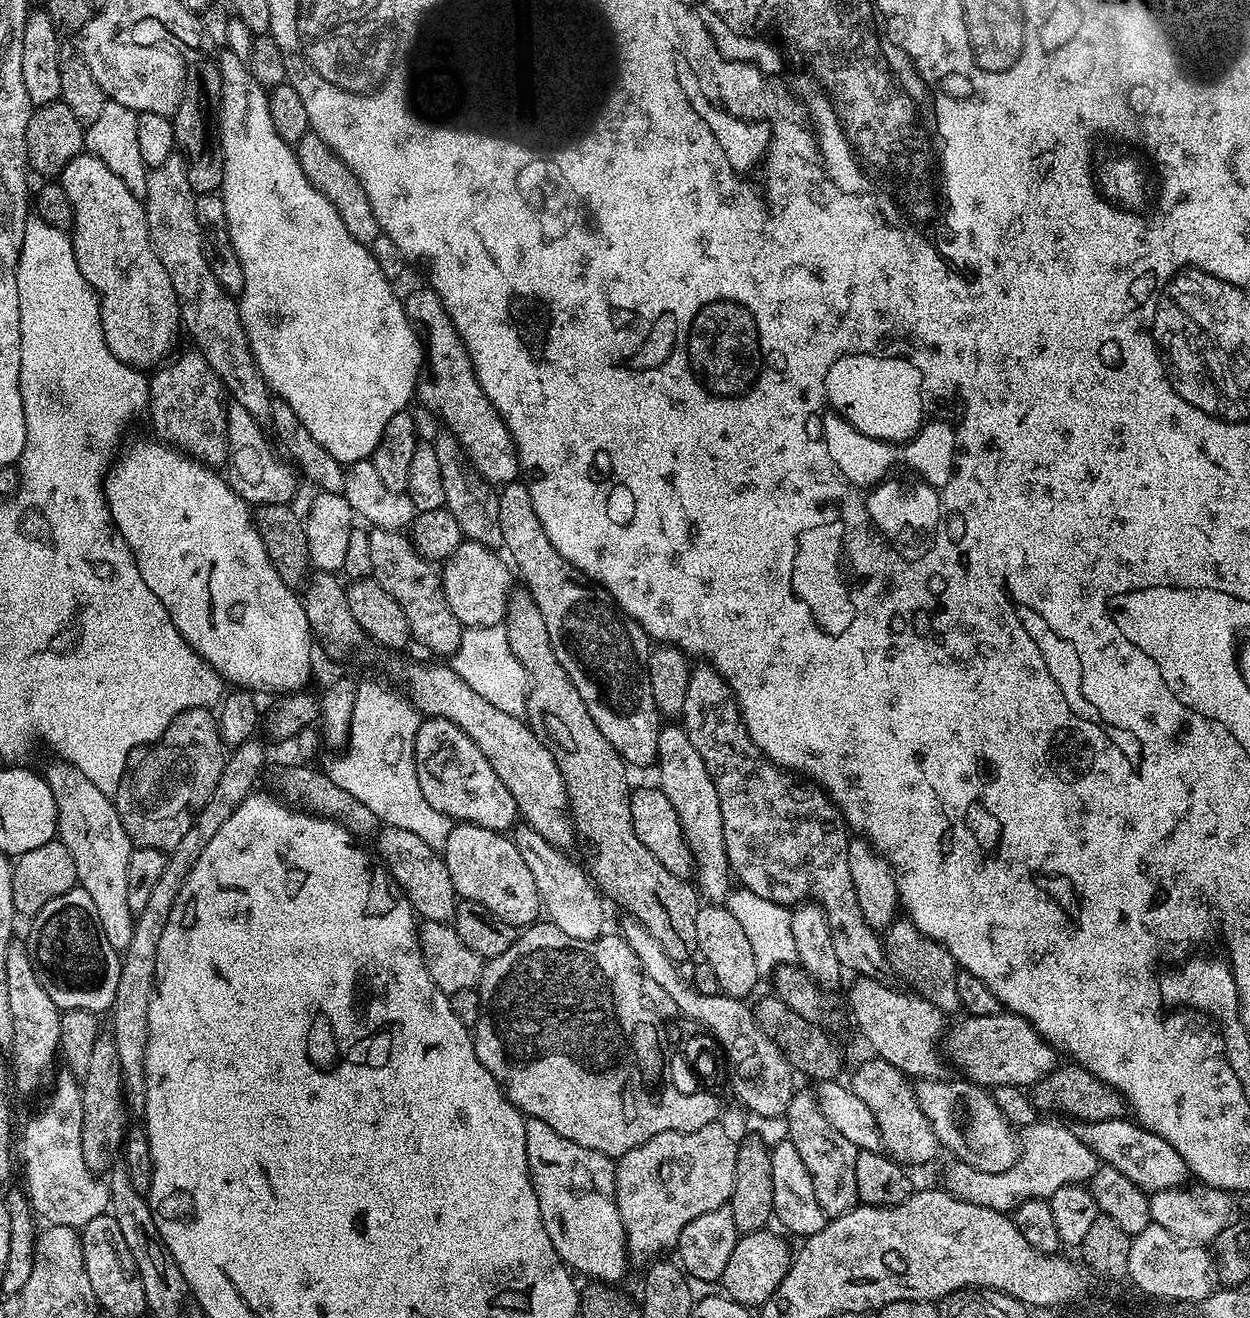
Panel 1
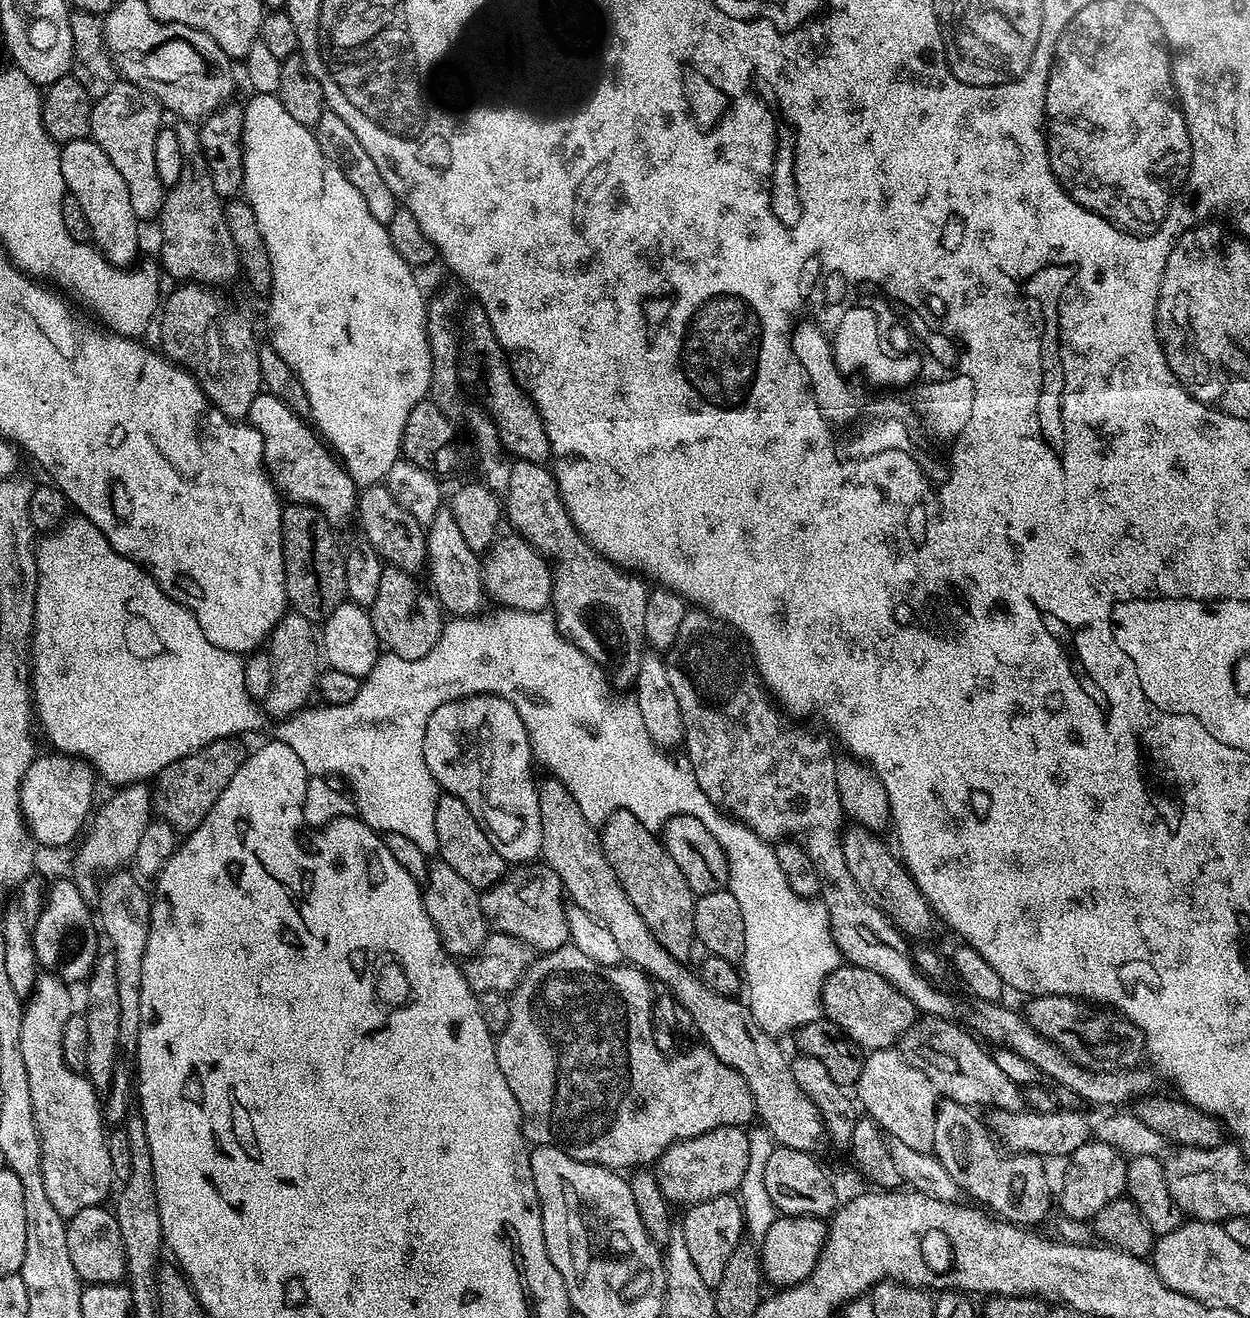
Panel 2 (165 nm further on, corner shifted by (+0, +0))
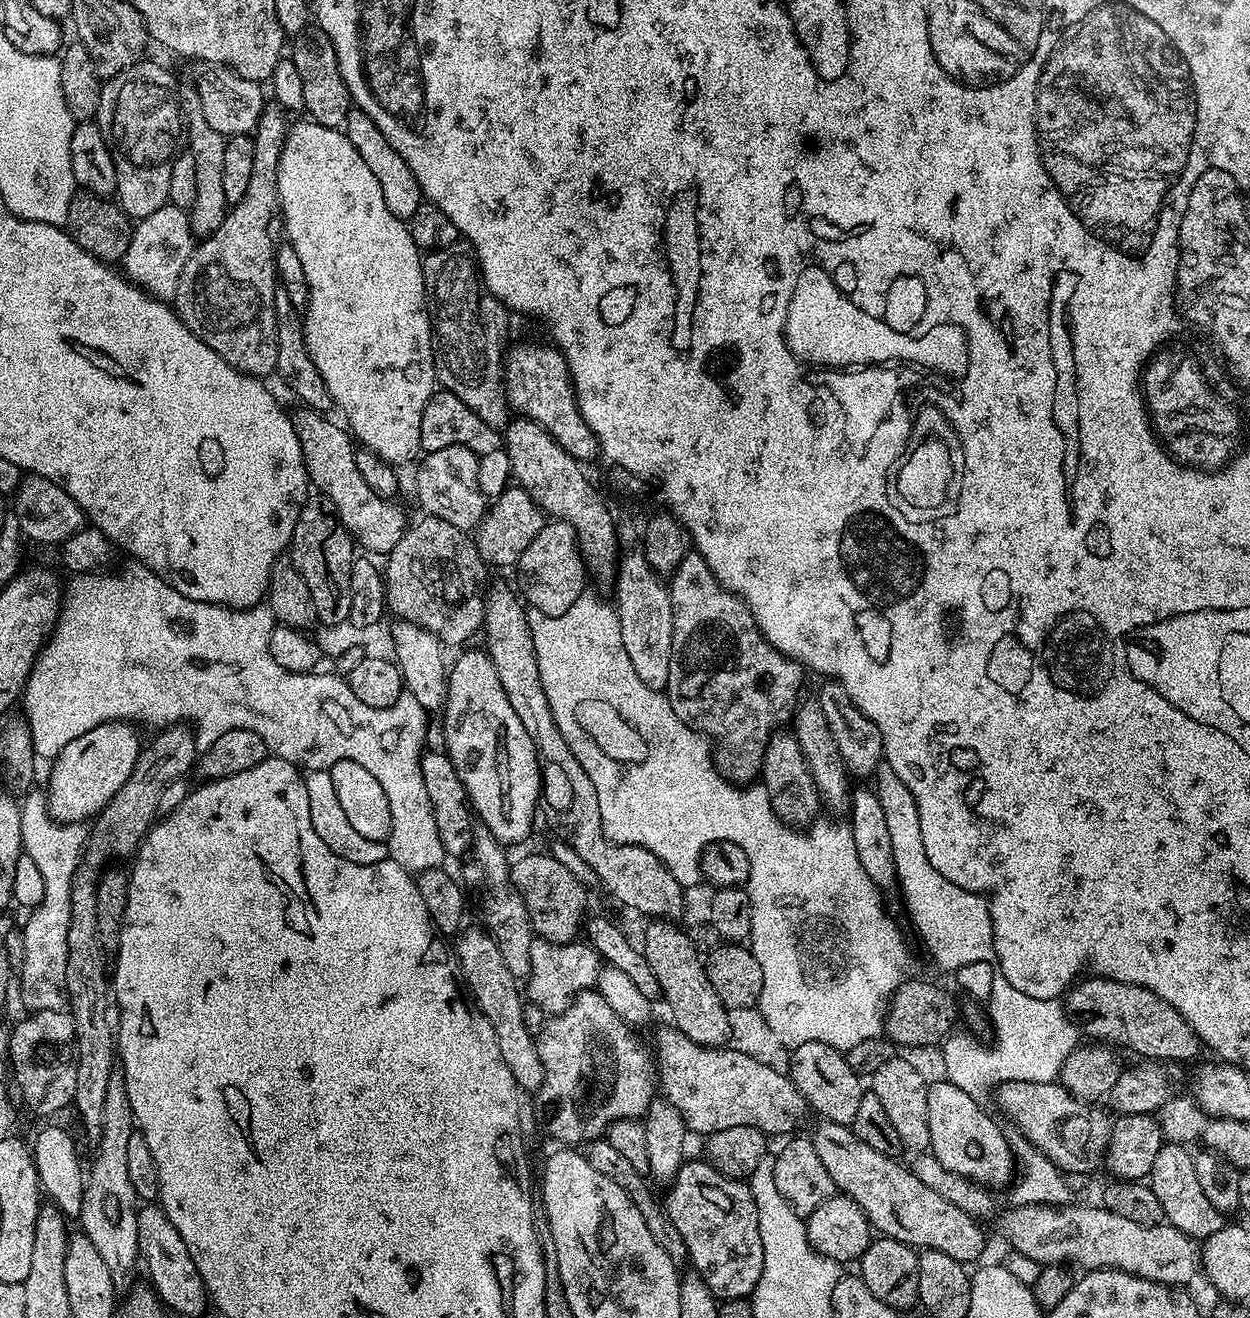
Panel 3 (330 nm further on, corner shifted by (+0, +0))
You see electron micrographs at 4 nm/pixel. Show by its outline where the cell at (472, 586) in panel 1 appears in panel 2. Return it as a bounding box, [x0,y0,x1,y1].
[483,535,552,612]

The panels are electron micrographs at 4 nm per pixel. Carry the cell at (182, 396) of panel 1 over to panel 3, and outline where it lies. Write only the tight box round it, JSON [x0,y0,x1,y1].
[174,102,290,378]

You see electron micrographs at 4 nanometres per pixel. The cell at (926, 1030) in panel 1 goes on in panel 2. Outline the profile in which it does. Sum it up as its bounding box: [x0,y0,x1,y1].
[898,1016,1021,1111]

